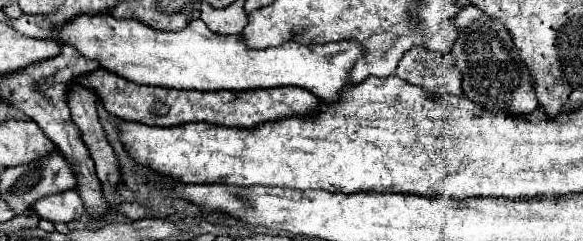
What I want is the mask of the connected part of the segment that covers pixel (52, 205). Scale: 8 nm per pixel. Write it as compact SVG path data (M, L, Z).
M72 189L72 191L62 191L62 193L56 193L56 195L48 195L48 197L40 199L38 203L34 203L32 209L42 219L48 219L52 223L58 223L58 221L68 223L68 221L74 221L82 215L84 203L82 203L78 191Z

